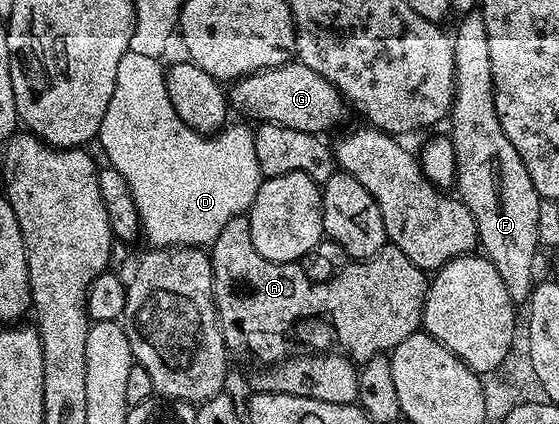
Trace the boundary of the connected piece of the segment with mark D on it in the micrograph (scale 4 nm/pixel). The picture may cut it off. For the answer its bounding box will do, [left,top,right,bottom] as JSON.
[96,52,264,249]

